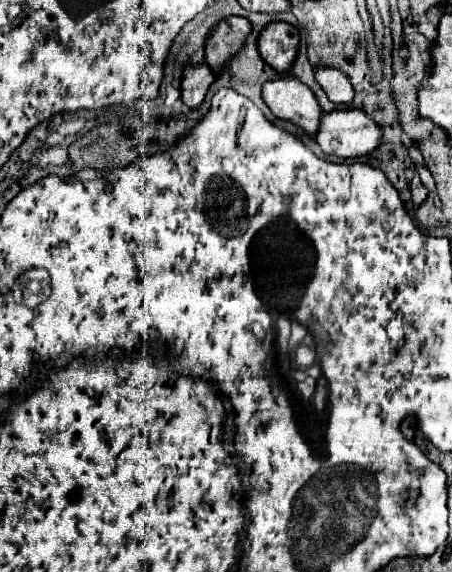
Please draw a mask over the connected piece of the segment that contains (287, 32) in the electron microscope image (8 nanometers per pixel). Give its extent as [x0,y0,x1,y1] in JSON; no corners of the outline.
[257,21,299,73]

